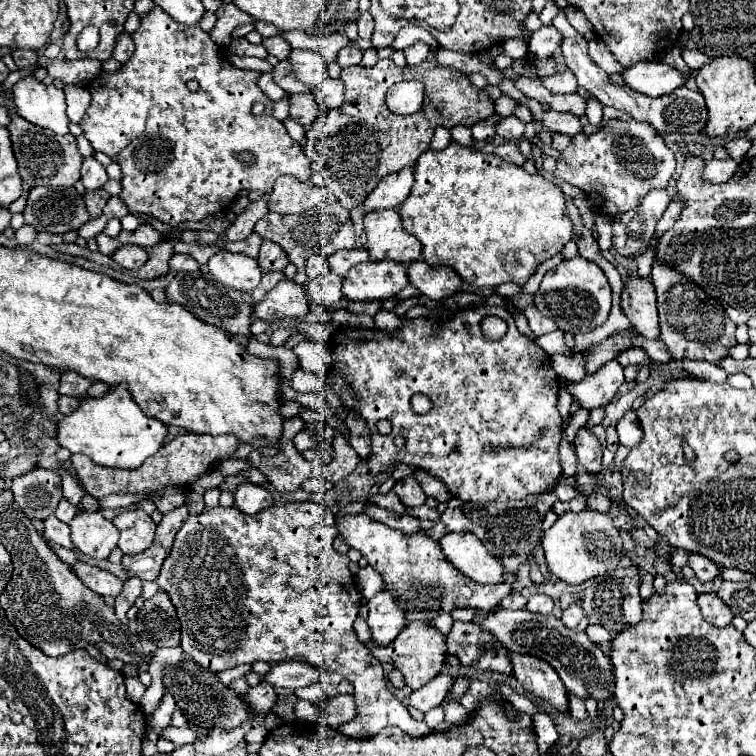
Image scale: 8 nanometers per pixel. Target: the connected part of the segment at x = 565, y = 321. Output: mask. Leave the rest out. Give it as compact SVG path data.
M582 256L564 260L556 268L548 270L534 298L534 306L544 316L552 318L560 330L574 334L584 334L592 328L602 326L610 314L610 302L612 302L612 290L604 272L600 270L598 264Z

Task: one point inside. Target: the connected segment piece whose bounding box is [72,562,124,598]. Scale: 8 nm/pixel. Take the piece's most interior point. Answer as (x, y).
(103, 583)

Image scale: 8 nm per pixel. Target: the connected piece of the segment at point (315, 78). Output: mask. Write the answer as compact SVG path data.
M292 50L288 56L296 80L306 86L318 86L328 80L326 62L314 50Z

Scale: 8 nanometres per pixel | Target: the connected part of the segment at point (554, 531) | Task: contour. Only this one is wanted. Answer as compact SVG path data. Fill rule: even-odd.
M594 510L562 514L554 526L544 532L542 548L550 572L568 584L582 584L590 578L612 572L620 564L624 552L620 530L614 526L612 516Z

